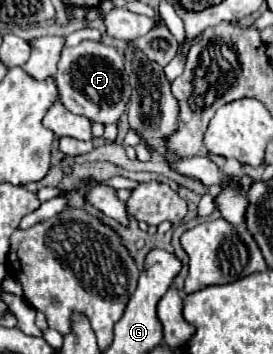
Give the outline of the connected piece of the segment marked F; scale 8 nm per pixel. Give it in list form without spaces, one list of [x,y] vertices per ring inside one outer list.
[[[81,42],[73,48],[65,46],[57,64],[55,82],[61,94],[59,100],[69,112],[87,116],[89,120],[101,124],[115,124],[125,112],[131,96],[131,86],[123,68],[123,56],[115,48],[99,42]]]

